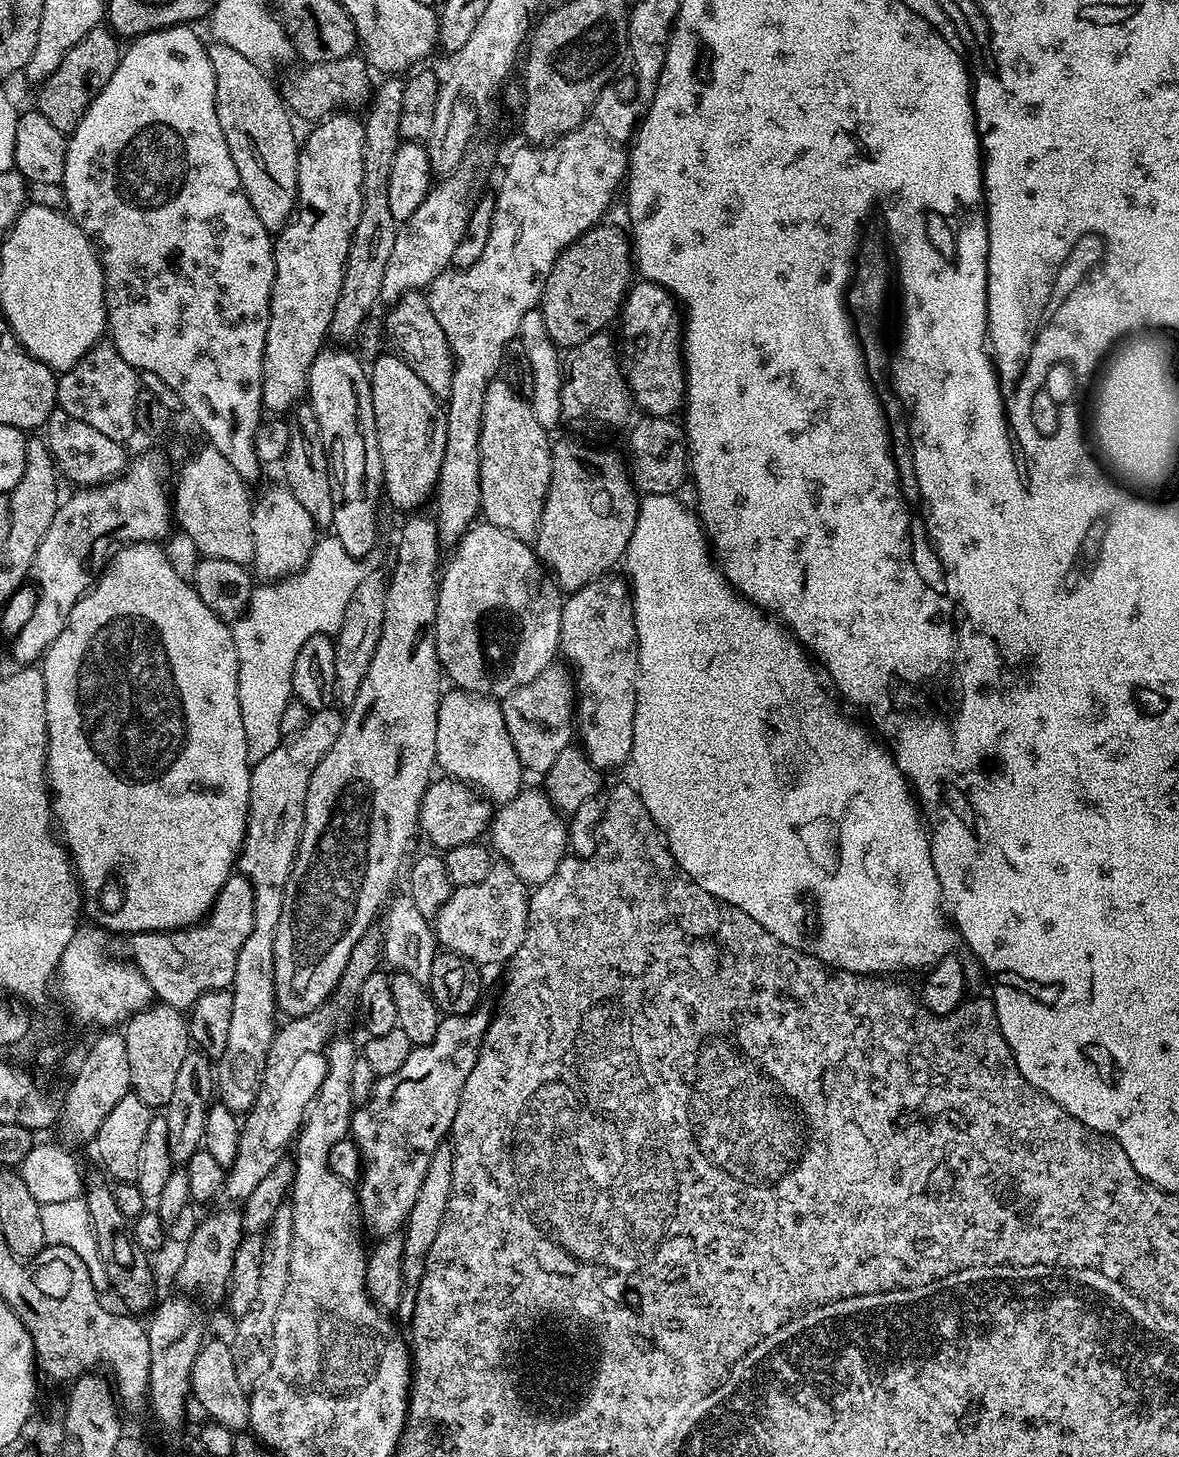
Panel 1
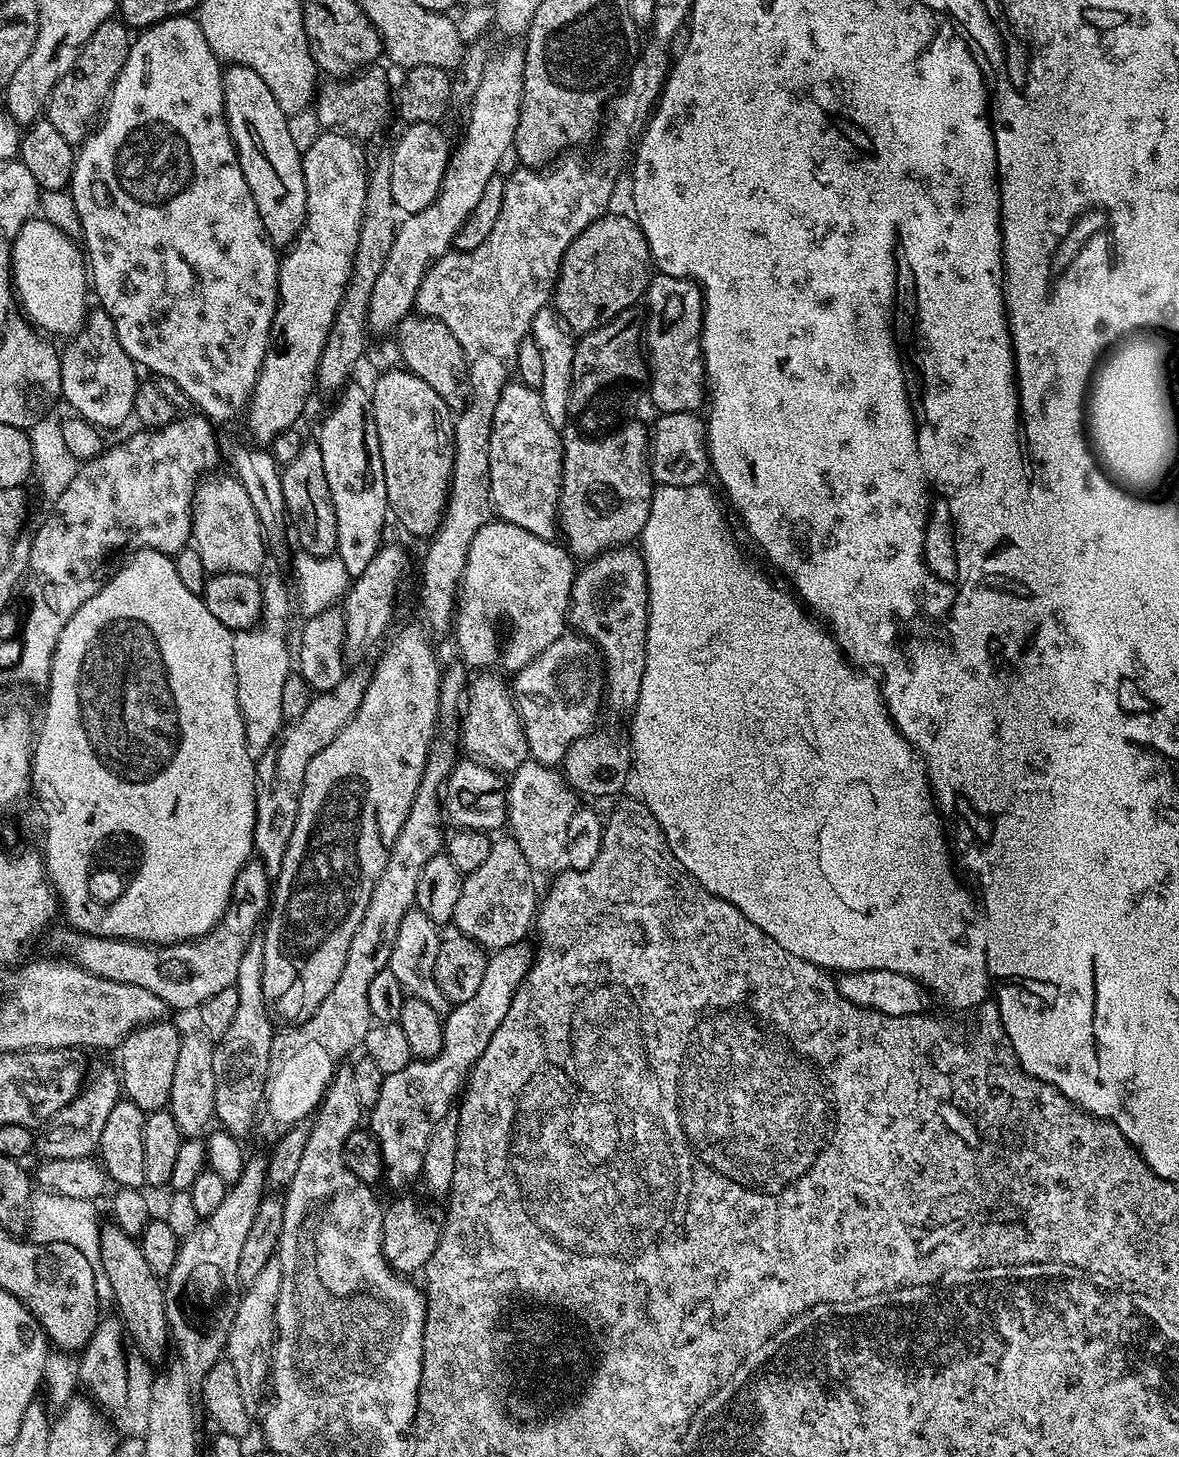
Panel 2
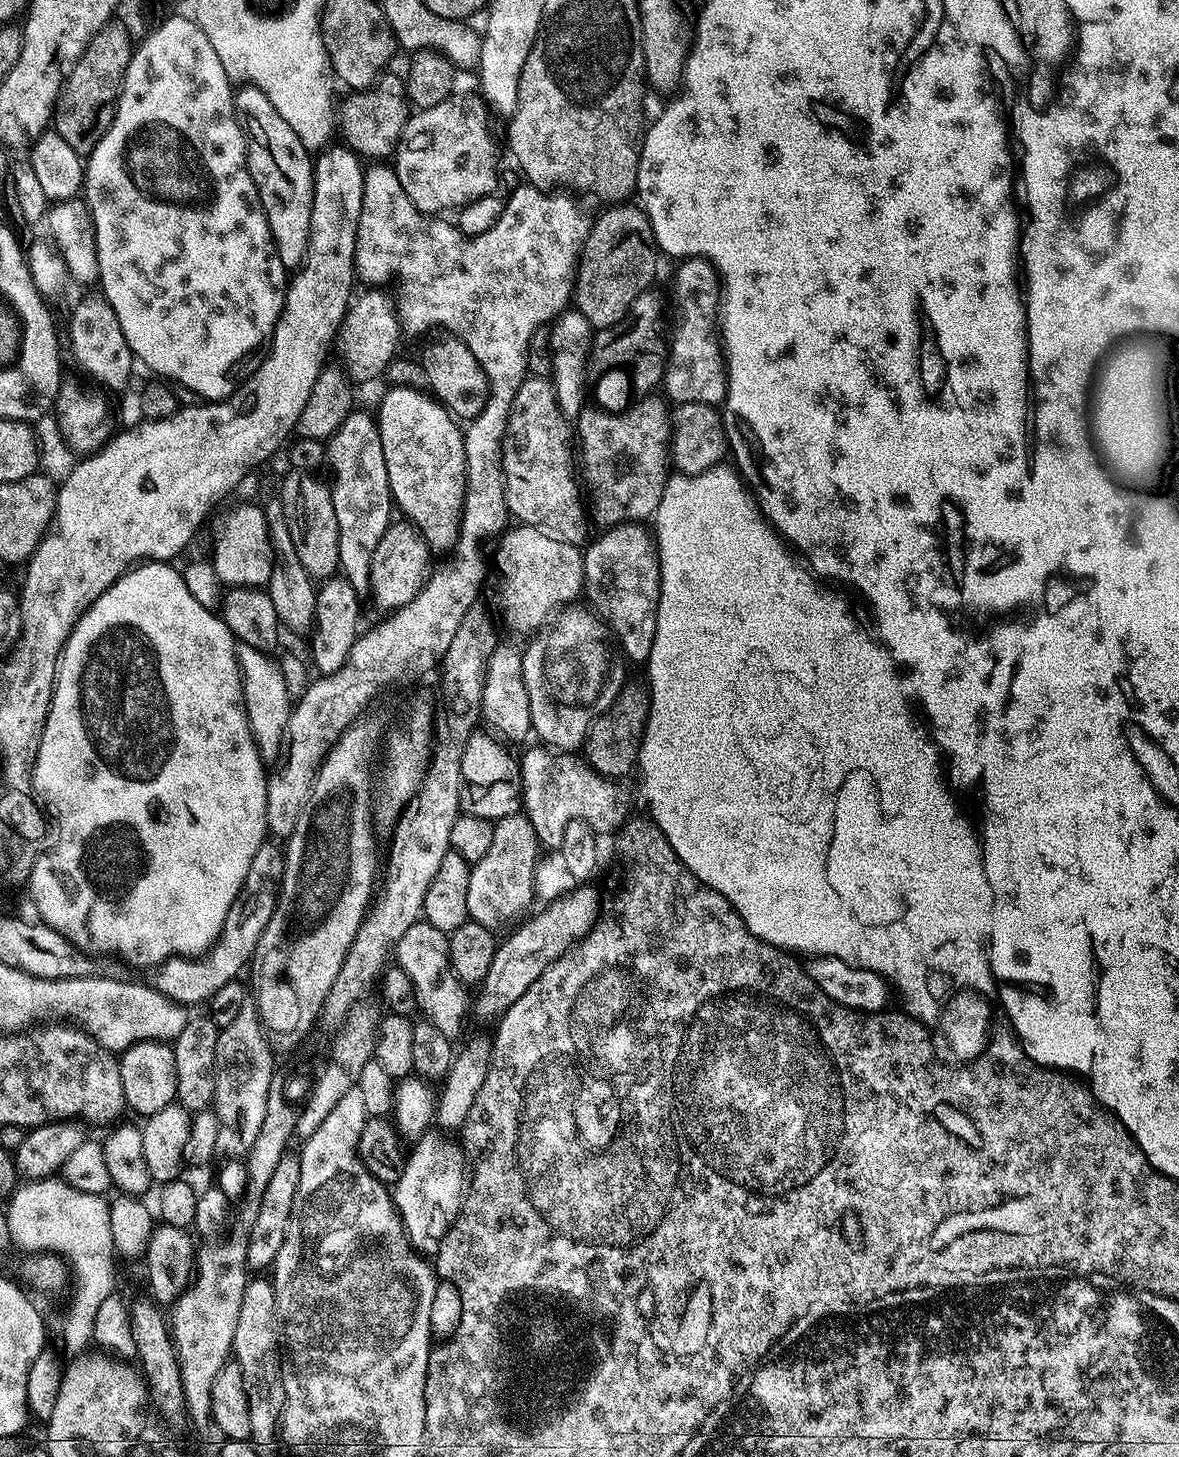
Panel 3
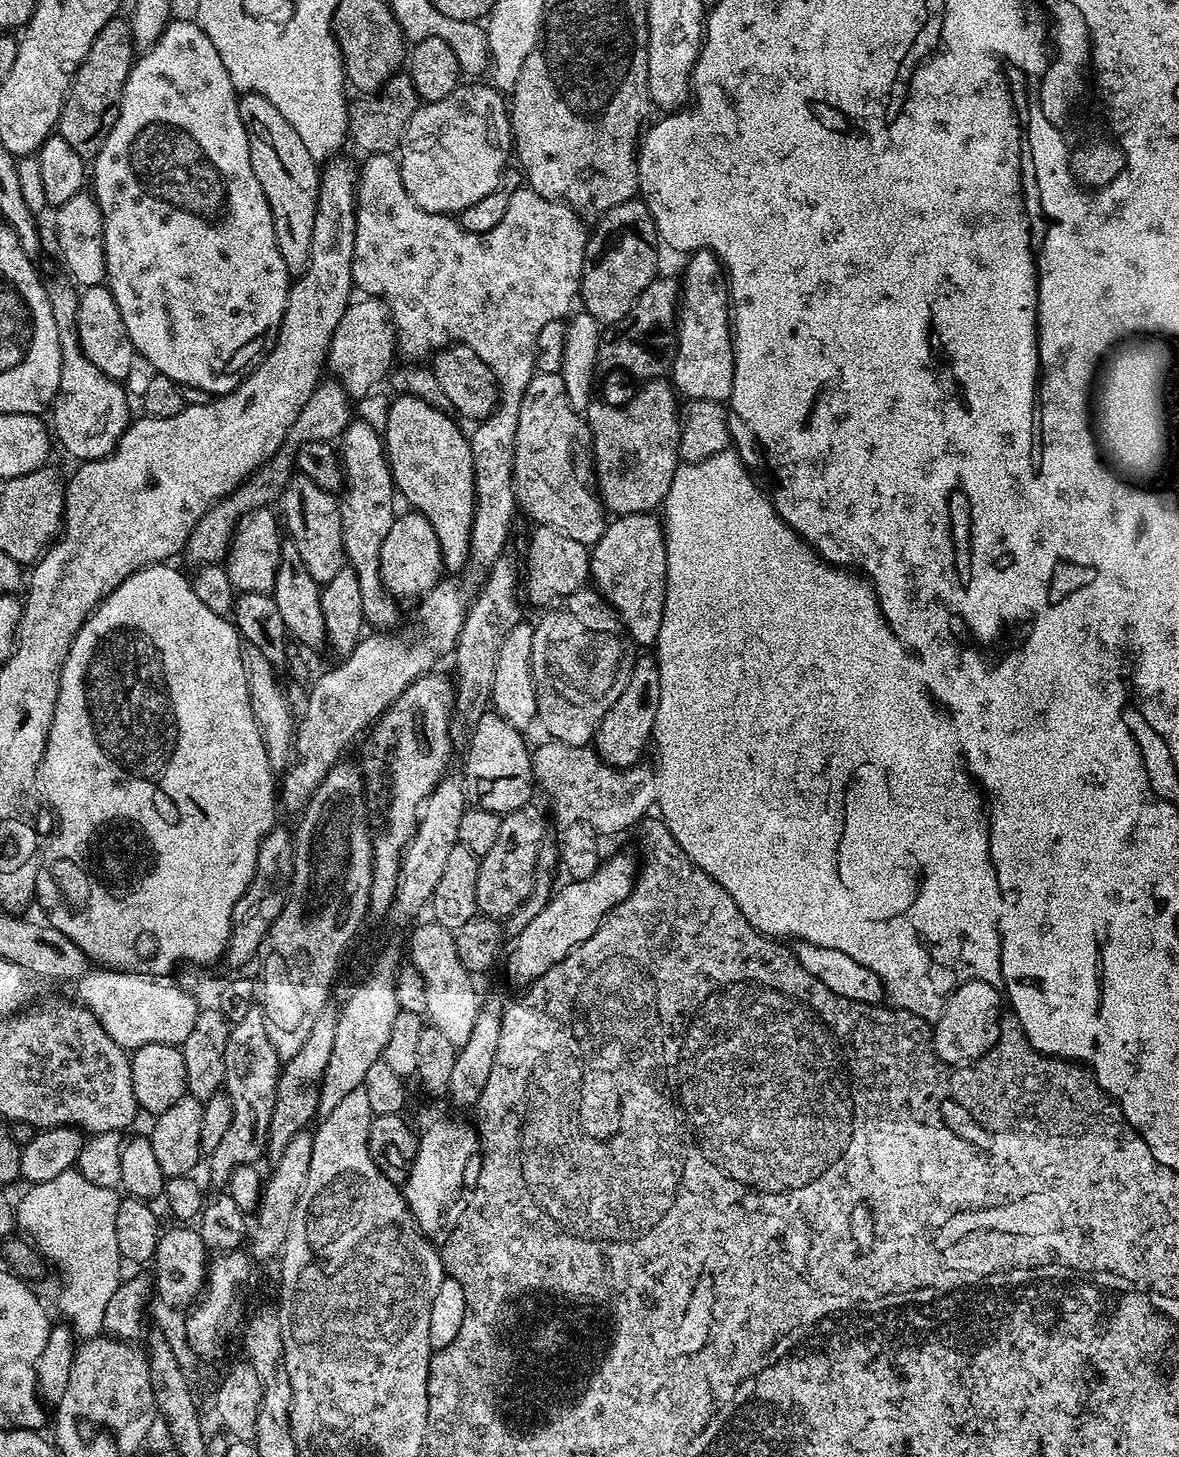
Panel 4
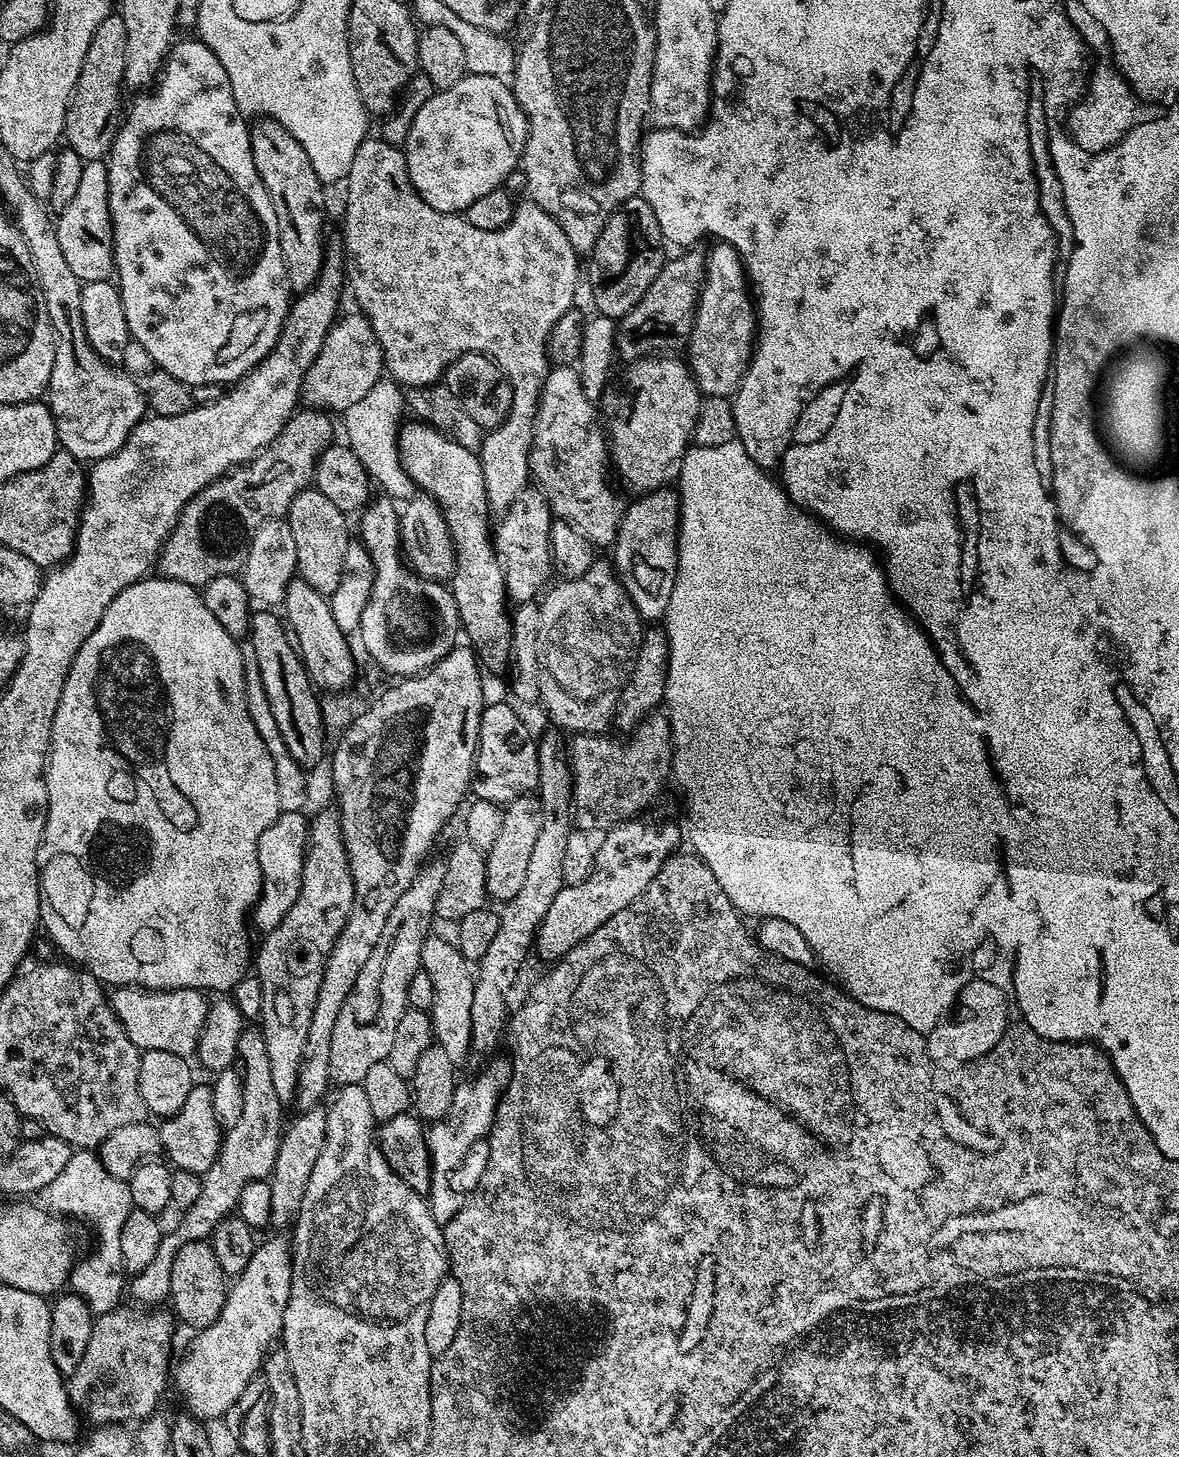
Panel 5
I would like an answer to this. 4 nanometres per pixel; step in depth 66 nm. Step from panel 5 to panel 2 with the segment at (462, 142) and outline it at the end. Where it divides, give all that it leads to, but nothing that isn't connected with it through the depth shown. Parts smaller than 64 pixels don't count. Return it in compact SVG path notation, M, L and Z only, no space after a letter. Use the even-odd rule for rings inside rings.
M436 122L409 124L403 129L405 132L401 134L396 149L391 149L390 190L401 213L411 214L418 210L426 210L426 206L430 206L430 202L434 202L434 198L440 192L440 183L444 180L444 172L448 169L450 159L448 136L440 127Z

